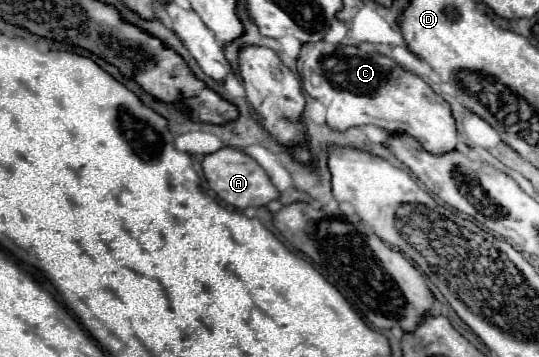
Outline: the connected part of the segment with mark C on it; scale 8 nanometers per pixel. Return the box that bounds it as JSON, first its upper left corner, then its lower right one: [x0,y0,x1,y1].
[302,42,458,154]

